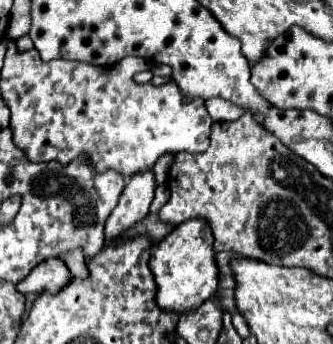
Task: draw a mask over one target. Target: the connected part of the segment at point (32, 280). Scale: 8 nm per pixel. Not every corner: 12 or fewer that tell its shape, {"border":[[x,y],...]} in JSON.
{"border":[[57,258],[43,260],[17,284],[17,292],[55,292],[71,278]]}

